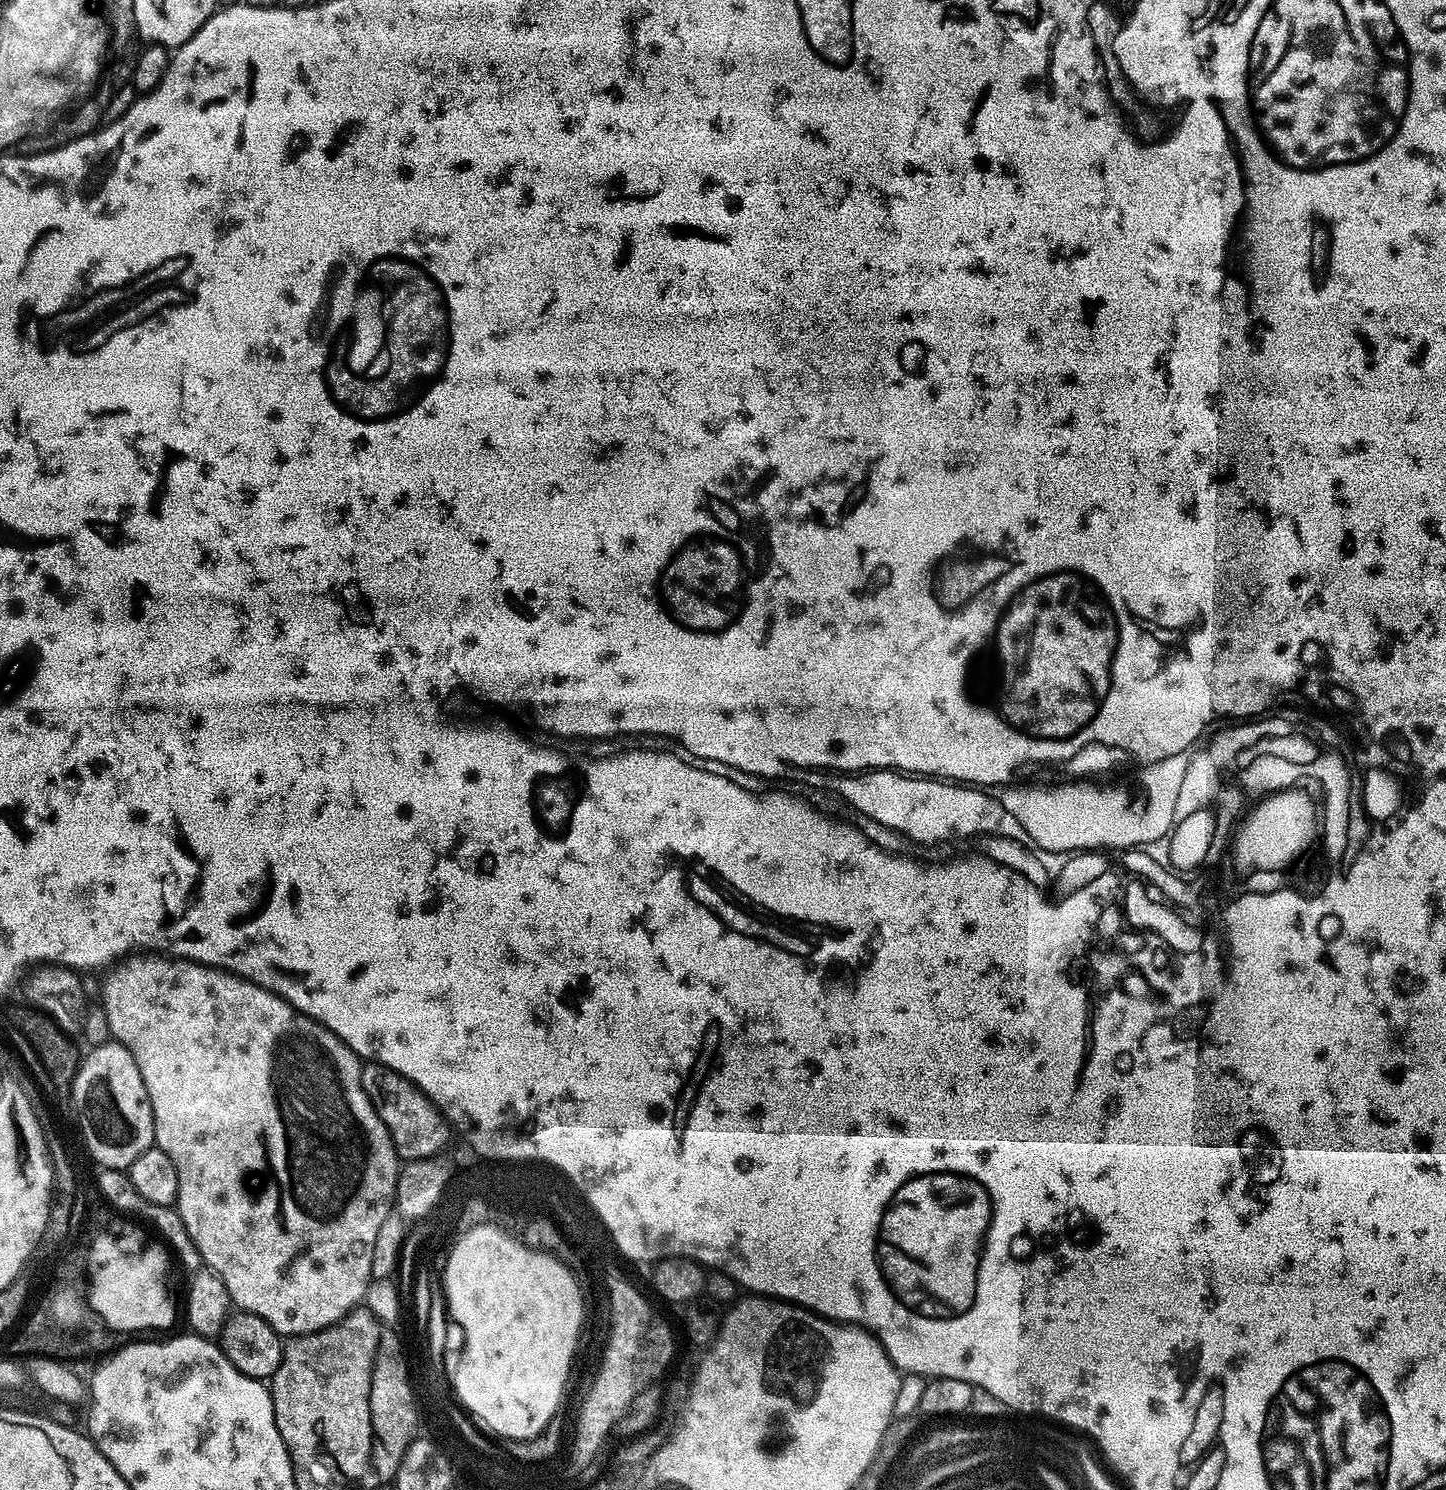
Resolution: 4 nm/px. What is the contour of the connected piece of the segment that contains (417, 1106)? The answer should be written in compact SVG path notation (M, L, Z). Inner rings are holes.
M375 1062L361 1063L360 1081L362 1090L366 1090L366 1098L370 1098L370 1106L374 1106L378 1118L382 1118L401 1161L441 1155L441 1151L436 1149L436 1115L440 1111L421 1088L414 1086L410 1078L398 1074L398 1070L390 1070L390 1066Z

